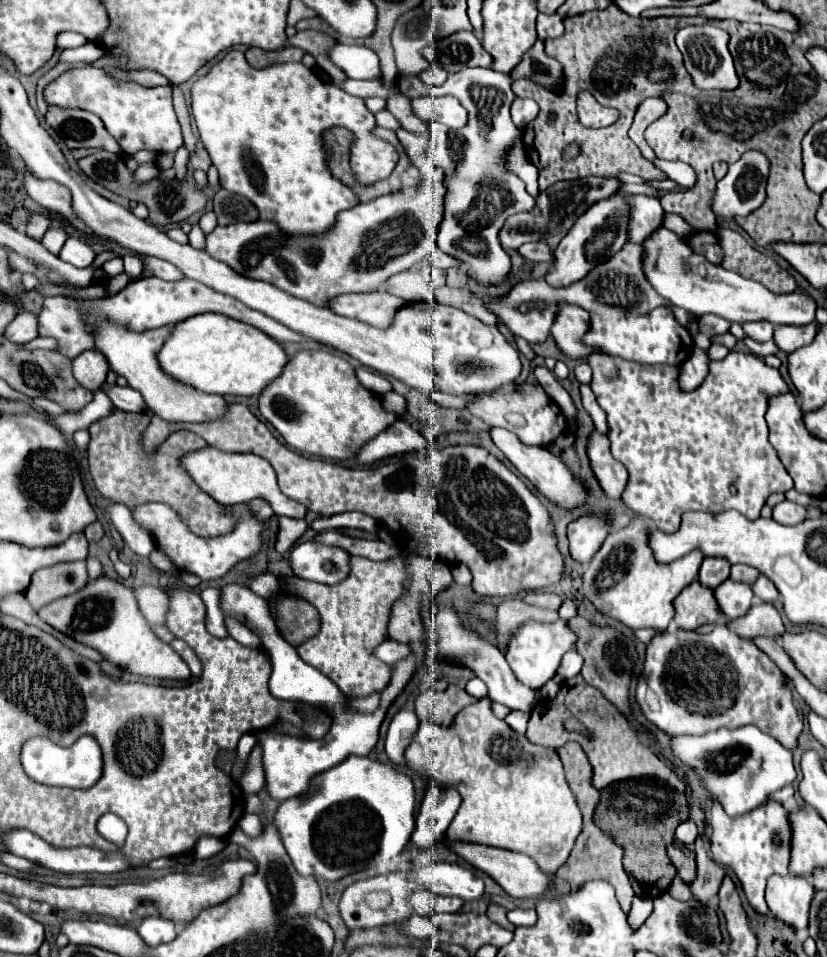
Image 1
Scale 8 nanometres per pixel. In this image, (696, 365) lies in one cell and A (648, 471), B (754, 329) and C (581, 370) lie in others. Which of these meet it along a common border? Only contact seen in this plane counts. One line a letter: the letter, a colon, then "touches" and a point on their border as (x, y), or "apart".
A: touches (696, 387)
B: apart
C: apart

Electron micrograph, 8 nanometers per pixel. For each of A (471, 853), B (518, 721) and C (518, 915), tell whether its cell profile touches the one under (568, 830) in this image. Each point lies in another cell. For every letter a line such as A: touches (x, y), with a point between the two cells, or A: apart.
A: touches (504, 849)
B: touches (512, 729)
C: apart

